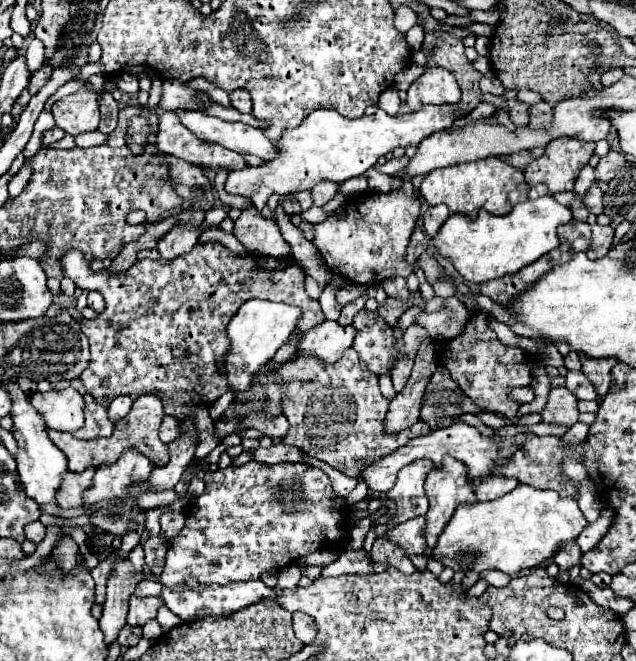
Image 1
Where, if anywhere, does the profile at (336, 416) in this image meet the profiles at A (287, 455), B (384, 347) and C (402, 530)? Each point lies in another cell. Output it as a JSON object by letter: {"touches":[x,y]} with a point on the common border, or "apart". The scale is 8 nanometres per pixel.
{"A":{"touches":[292,445]},"B":{"touches":[363,364]},"C":"apart"}

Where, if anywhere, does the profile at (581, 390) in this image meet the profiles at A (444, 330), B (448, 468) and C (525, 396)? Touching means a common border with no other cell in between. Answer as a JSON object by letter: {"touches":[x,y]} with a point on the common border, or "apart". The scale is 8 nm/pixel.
{"A":"apart","B":"apart","C":"apart"}

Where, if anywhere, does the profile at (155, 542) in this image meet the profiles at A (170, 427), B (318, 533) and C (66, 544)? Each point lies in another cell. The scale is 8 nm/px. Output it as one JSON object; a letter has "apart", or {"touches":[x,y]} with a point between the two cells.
{"A":"apart","B":{"touches":[165,560]},"C":"apart"}

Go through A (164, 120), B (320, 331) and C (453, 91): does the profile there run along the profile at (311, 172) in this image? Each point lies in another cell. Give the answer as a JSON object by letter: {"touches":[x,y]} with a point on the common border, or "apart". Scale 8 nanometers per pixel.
{"A":{"touches":[239,169]},"B":"apart","C":{"touches":[435,104]}}

